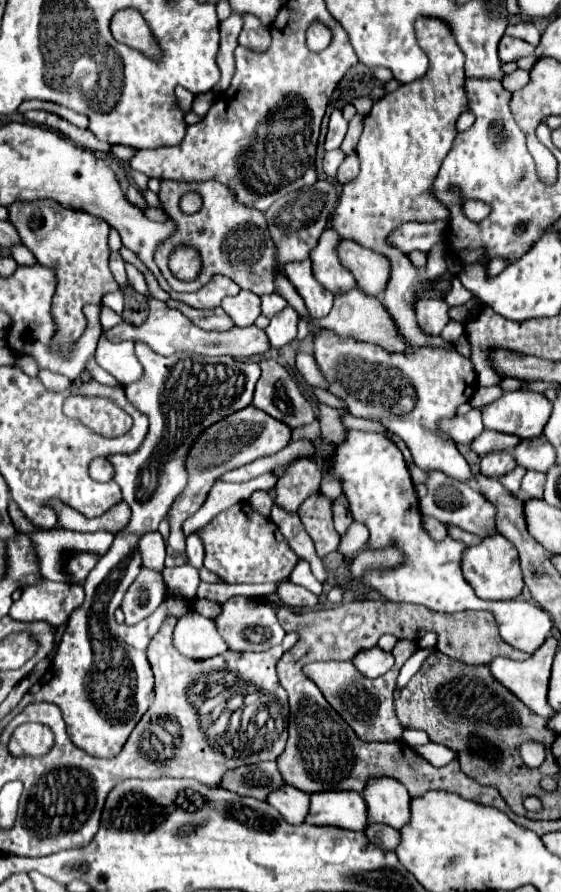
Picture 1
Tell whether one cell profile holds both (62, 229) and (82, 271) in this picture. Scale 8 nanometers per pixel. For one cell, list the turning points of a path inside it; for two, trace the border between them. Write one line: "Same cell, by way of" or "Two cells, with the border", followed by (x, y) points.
Same cell, by way of (82, 255)

